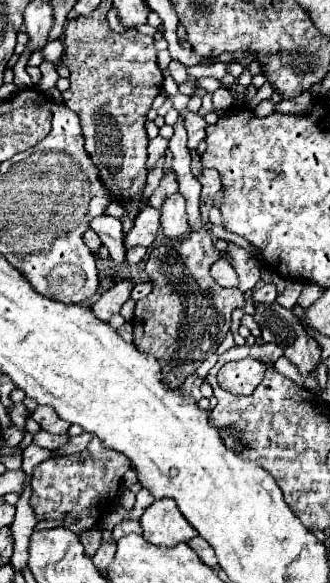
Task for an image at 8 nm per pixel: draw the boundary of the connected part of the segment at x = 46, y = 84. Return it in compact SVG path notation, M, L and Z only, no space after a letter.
M43 61L39 69L41 69L41 83L39 83L39 91L41 91L41 93L45 93L47 89L55 87L55 83L57 83L59 75L57 75L57 71L55 71L55 63L47 63L47 61Z

